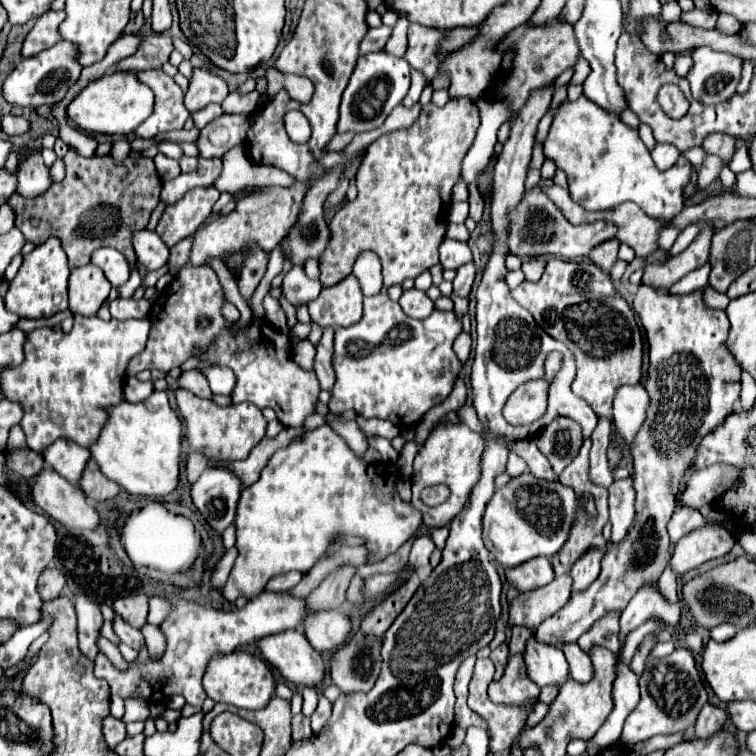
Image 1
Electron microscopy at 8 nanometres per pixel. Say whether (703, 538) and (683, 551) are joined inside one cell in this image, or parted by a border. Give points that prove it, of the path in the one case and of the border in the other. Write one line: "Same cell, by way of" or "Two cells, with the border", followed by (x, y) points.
Same cell, by way of (692, 541)

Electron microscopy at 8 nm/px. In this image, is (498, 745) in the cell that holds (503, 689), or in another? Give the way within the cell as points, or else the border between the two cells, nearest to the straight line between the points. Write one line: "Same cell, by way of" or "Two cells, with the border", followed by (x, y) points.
Two cells, with the border (494, 681), (490, 683), (488, 689), (488, 695), (490, 696), (490, 699), (493, 702), (521, 705), (527, 703), (529, 700), (538, 699)

